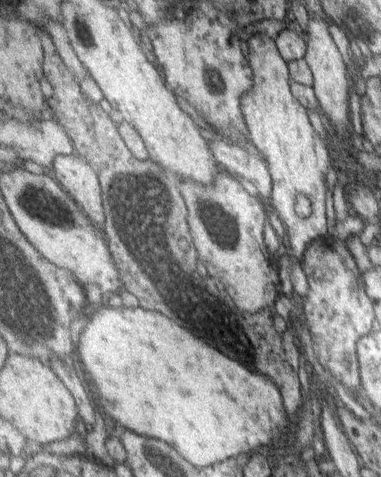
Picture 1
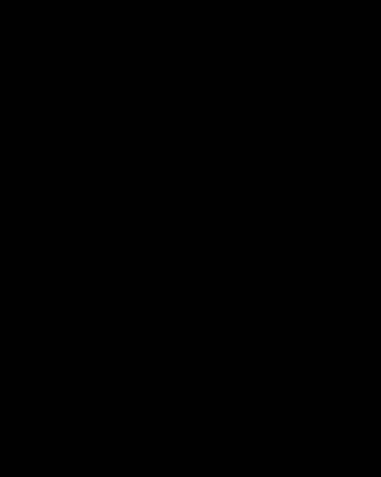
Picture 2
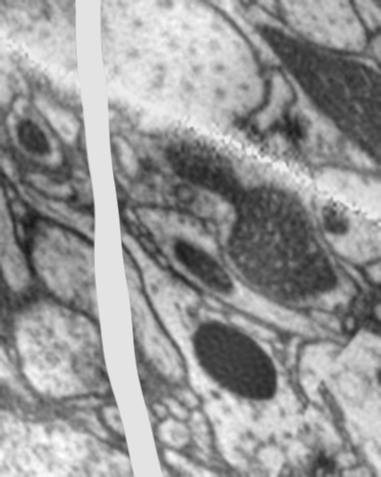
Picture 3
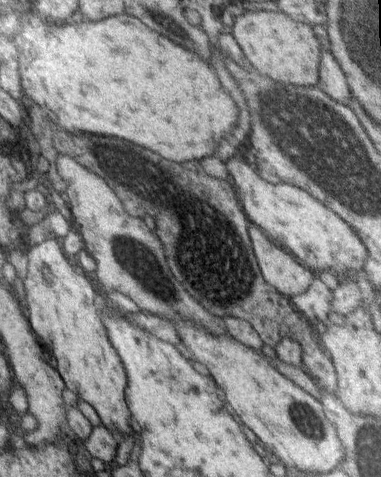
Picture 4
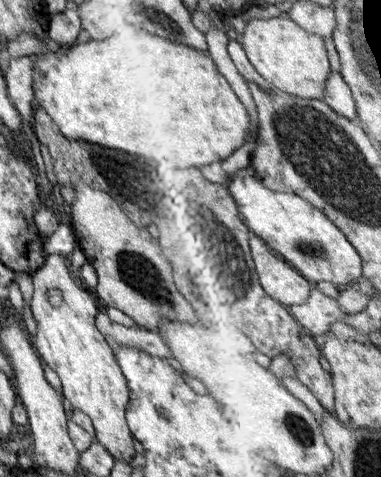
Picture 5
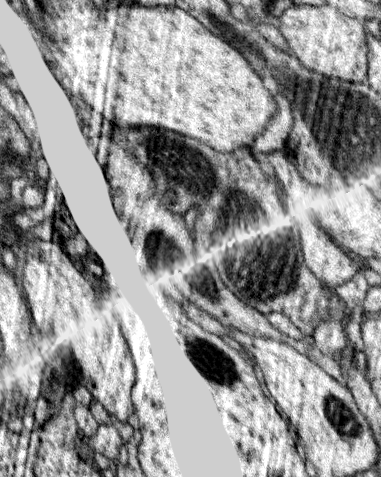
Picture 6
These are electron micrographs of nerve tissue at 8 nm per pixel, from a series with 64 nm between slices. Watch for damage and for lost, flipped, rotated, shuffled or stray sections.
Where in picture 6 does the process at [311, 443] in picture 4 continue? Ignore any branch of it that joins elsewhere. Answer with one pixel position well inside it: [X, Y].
[332, 434]

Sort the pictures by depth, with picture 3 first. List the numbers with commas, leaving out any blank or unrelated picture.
3, 6, 4, 5, 1

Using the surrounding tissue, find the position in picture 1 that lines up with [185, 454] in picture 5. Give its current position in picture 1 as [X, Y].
[203, 40]

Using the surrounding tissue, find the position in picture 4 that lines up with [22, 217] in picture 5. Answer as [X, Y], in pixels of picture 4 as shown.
[19, 205]

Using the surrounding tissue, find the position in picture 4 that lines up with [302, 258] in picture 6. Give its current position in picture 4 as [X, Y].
[256, 265]

